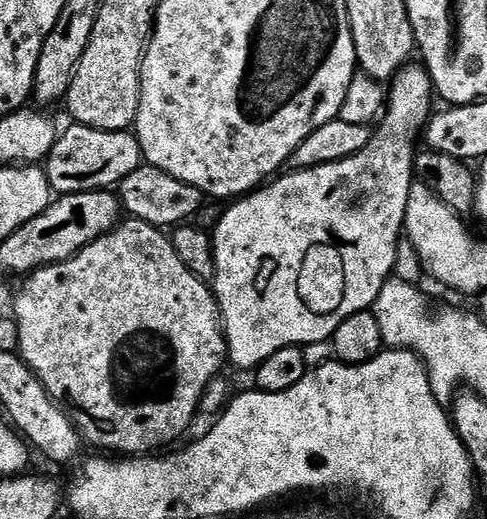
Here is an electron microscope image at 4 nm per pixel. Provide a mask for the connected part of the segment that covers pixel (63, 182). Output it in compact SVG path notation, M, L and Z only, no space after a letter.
M73 123L71 127L65 132L63 129L57 135L43 165L53 193L112 190L120 185L126 174L134 174L134 170L140 167L142 163L140 144L131 131L103 132L78 123Z

